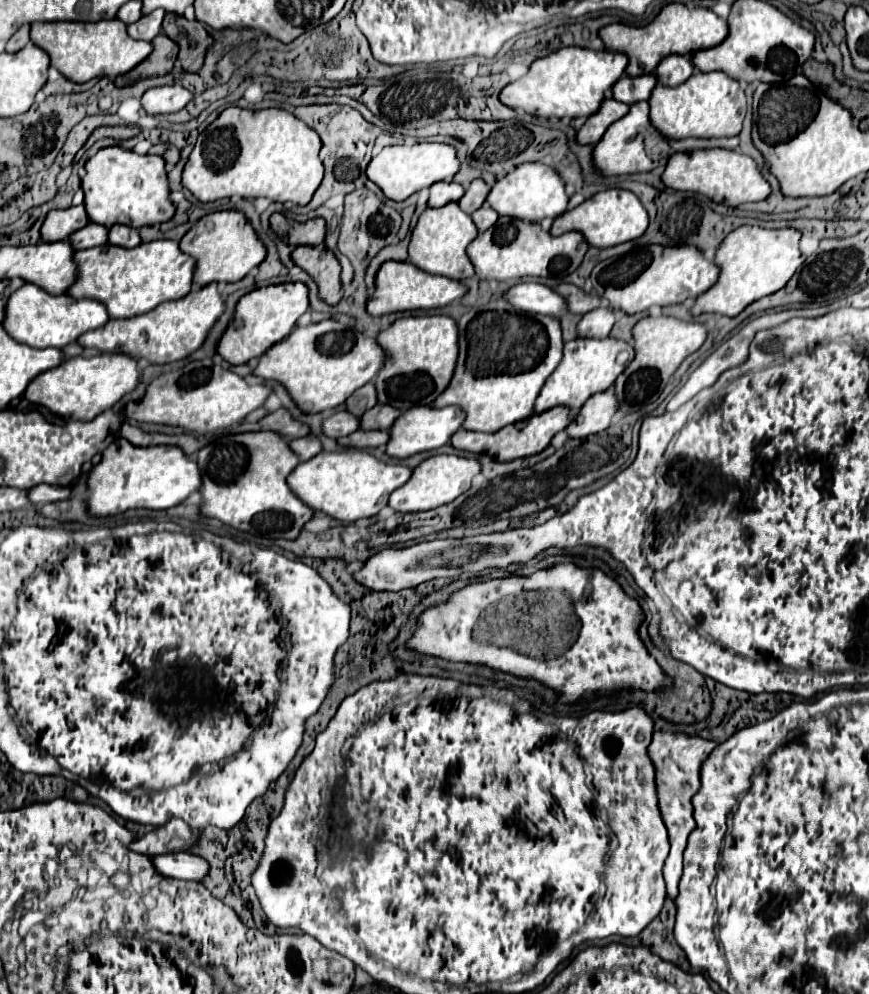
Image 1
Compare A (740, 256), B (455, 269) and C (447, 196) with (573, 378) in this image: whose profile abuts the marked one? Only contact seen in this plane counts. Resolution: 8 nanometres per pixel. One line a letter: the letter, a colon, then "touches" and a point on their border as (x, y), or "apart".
A: apart
B: apart
C: apart

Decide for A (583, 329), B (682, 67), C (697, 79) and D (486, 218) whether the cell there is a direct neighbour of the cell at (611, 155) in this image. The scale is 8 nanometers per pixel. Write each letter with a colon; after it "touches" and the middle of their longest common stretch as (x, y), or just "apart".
A: apart
B: apart
C: touches (681, 138)
D: apart

